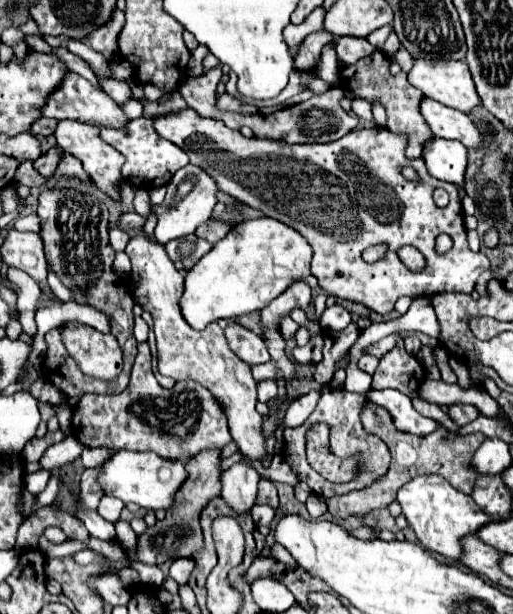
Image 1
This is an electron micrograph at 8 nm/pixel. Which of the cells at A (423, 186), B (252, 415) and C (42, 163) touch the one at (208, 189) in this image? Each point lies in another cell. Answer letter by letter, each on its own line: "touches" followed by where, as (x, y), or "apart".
A: touches (207, 172)
B: touches (157, 242)
C: apart

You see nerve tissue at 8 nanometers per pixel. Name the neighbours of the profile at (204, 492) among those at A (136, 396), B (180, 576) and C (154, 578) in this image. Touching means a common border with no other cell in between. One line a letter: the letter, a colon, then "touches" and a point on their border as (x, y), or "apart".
A: touches (201, 451)
B: touches (182, 557)
C: touches (145, 563)

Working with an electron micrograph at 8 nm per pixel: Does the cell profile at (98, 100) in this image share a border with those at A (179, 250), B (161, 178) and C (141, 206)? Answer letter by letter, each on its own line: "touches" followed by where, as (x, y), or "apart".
A: apart
B: touches (115, 128)
C: apart

